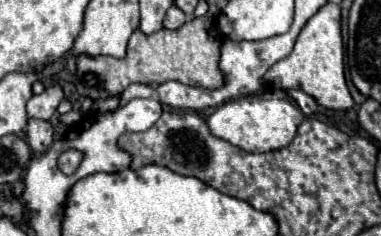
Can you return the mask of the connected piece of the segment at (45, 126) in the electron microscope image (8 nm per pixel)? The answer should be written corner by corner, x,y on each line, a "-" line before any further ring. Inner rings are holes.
36,118
28,120
26,136
28,136
28,144
30,144
32,150
44,152
52,144
52,134
54,134
54,130
52,130
50,122
36,120

